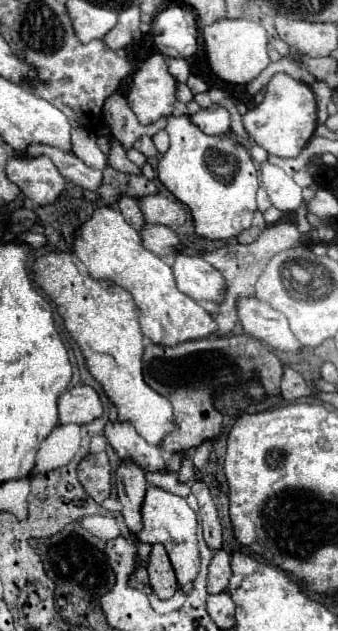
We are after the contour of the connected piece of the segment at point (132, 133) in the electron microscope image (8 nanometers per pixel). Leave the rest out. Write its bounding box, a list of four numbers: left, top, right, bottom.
[104,92,166,150]

